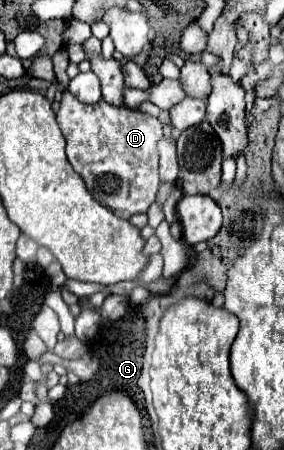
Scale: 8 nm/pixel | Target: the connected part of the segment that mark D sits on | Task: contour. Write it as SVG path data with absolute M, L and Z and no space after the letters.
M68 91L62 95L56 119L66 137L68 161L84 179L92 197L122 219L130 219L134 213L146 213L160 185L156 145L162 139L162 123L142 111L112 107L104 101L80 105Z

